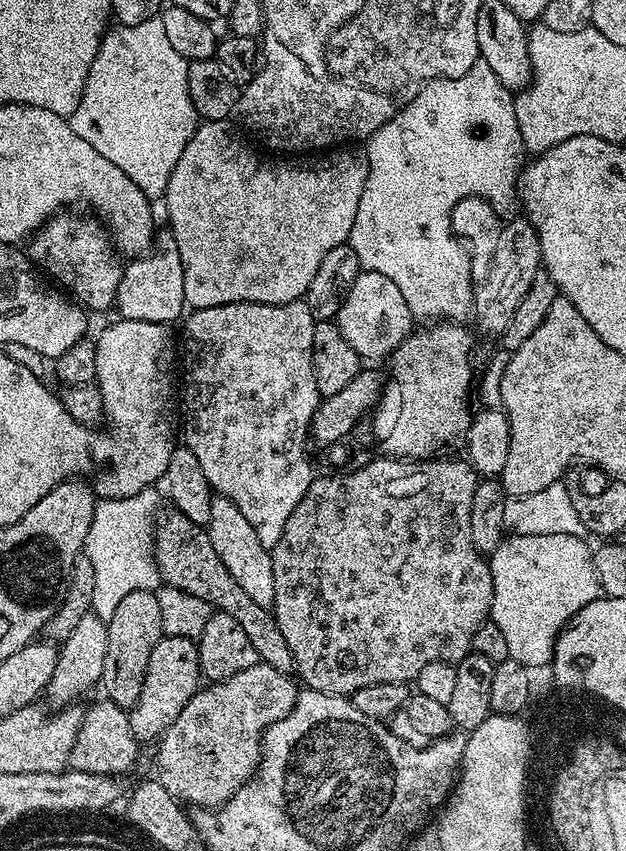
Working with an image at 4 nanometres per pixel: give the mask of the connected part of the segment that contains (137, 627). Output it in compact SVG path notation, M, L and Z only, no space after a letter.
M135 590L122 599L112 617L106 620L108 637L106 638L106 658L102 667L99 687L104 688L103 695L114 706L130 710L142 694L146 678L146 666L154 646L164 635L162 630L162 609L158 607L155 591Z

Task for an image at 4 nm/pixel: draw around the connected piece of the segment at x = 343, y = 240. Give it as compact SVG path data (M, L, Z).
M227 119L220 121L205 120L197 123L190 142L186 142L186 150L182 150L182 158L178 158L178 166L174 166L174 174L170 174L170 182L166 186L162 203L168 211L167 227L176 241L176 249L182 258L184 271L184 302L189 309L209 308L223 304L250 302L251 304L285 304L307 297L308 287L322 258L334 250L334 246L348 243L348 235L354 226L354 214L358 214L358 201L362 198L362 186L366 186L368 173L367 151L356 146L340 146L311 158L272 158L252 156L246 141L235 132Z

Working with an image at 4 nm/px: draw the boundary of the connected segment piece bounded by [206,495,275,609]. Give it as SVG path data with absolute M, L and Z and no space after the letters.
M213 495L210 518L212 520L207 524L206 531L214 546L214 554L222 558L222 566L226 566L231 577L250 596L252 602L257 602L263 608L271 609L275 600L275 592L272 553L269 548L262 546L262 542L258 542L258 534L254 534L250 522L246 522L242 510L238 510L238 506L234 506L234 502L230 502L226 497Z

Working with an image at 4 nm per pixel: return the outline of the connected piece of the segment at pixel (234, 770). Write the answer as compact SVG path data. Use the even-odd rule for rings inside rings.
M259 662L234 678L201 687L158 741L156 764L160 767L160 785L185 805L221 808L256 775L265 730L292 712L297 695L297 681L289 673Z

